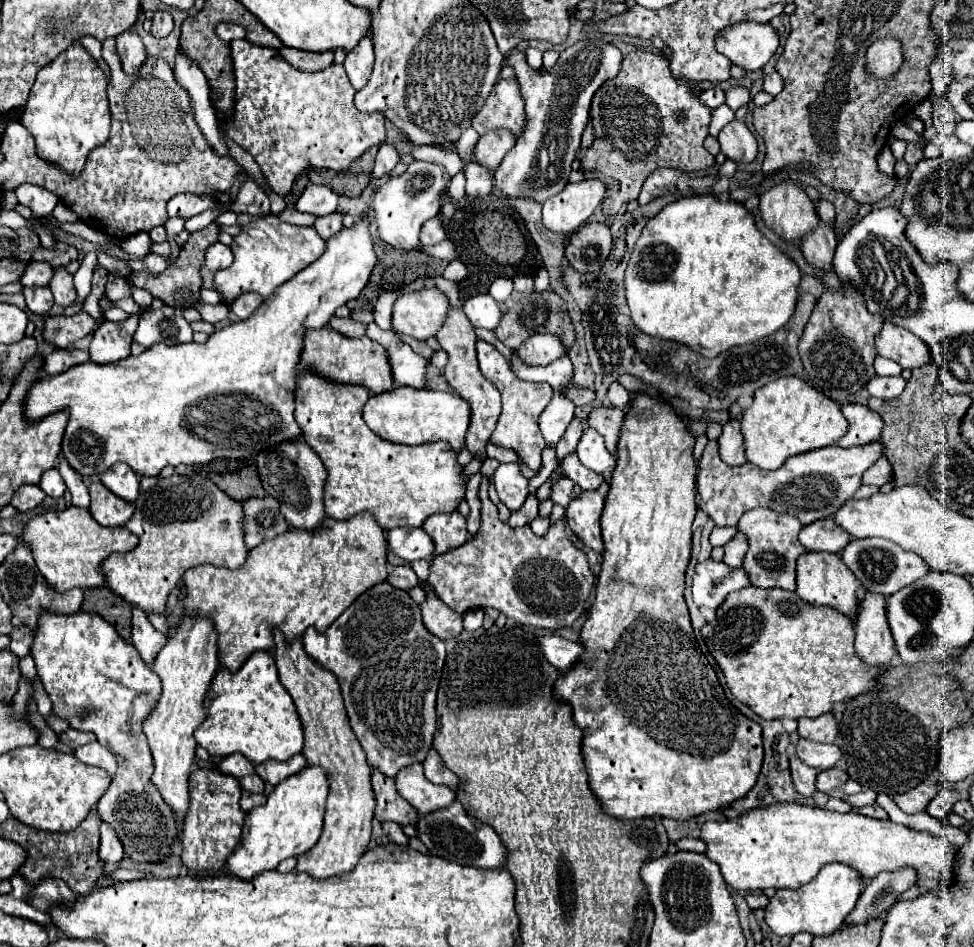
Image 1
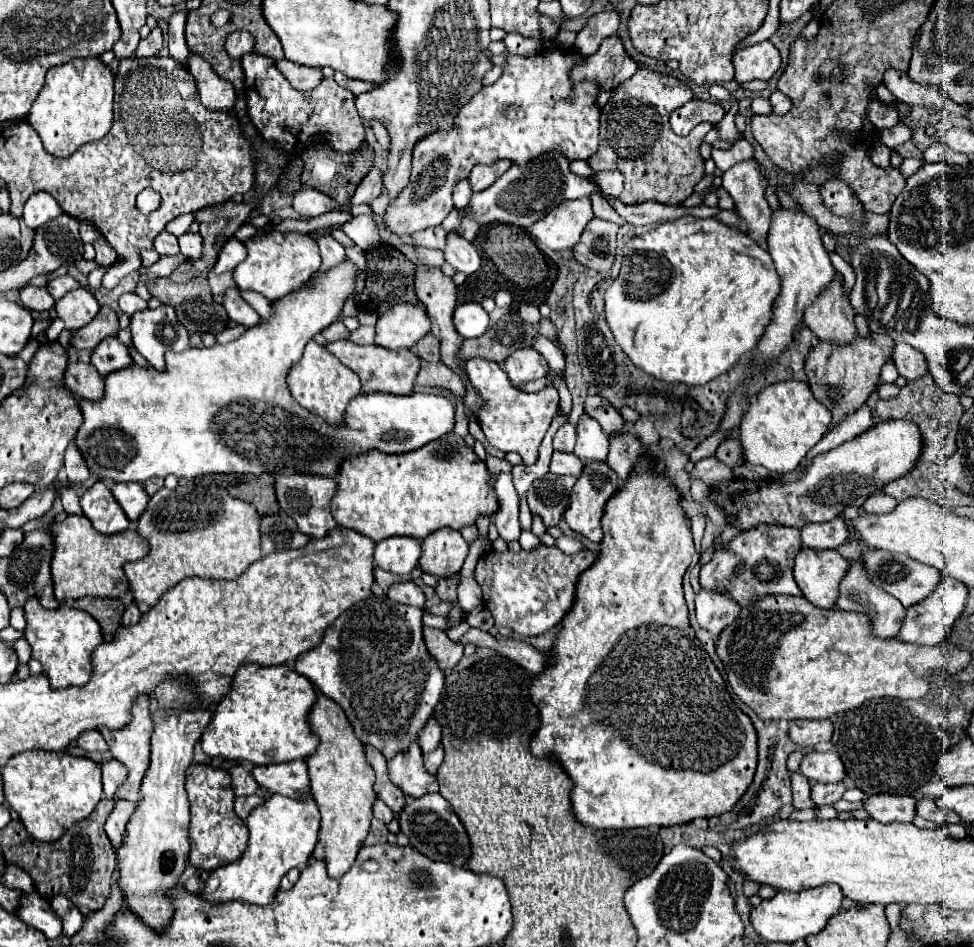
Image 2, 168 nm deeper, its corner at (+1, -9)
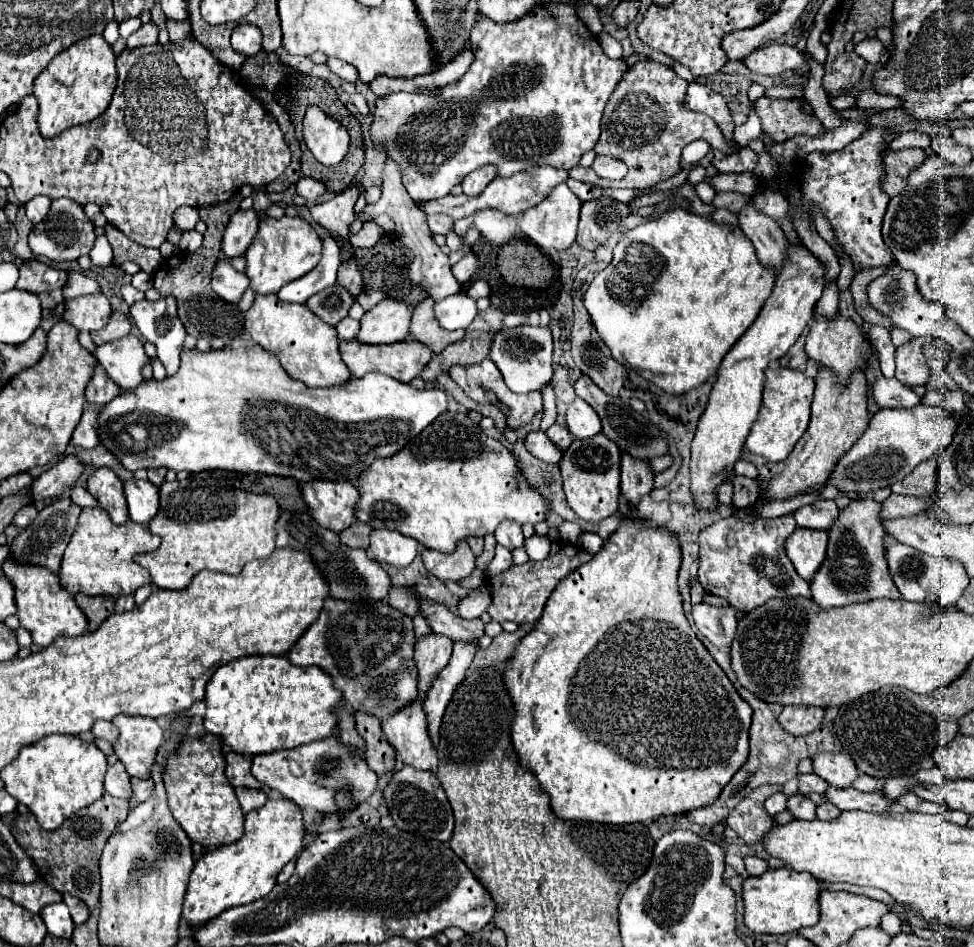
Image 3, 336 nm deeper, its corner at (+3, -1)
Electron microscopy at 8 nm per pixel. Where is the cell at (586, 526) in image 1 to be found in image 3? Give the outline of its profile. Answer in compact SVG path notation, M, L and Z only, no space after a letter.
M604 433L590 439L574 439L564 451L558 467L564 479L564 493L570 507L582 521L600 523L602 519L618 511L620 497L620 449L614 441L608 441Z

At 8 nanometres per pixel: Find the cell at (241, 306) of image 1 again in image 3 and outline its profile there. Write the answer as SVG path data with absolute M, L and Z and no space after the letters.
M218 261L212 273L212 289L228 303L238 303L248 287L248 277L236 271L228 261Z

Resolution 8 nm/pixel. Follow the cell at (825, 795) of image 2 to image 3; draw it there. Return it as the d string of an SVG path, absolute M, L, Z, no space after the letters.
M816 773L810 775L798 775L798 793L808 795L808 793L824 793L828 789L828 783L820 779Z

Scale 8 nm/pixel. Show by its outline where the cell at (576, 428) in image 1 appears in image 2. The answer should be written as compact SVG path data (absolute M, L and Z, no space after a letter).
M568 421L554 435L554 451L572 453L574 451L574 443L576 443L576 425L572 425Z

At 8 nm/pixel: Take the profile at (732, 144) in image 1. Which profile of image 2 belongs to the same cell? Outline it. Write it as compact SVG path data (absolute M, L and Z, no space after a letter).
M746 159L730 167L722 175L722 187L736 201L736 211L748 225L748 235L762 243L770 225L770 205L766 201L766 179L754 159Z

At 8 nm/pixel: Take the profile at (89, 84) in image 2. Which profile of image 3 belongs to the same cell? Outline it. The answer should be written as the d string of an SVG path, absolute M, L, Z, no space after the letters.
M104 35L80 39L72 47L58 53L34 81L34 95L40 103L38 125L42 137L56 137L64 129L92 121L92 117L104 113L116 89L116 79L116 55L112 53L112 47L106 43Z

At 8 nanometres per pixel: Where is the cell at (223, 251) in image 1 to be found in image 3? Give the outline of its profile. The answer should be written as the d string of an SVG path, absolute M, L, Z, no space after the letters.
M238 209L232 217L230 223L224 231L224 255L228 259L244 255L244 251L248 249L250 241L256 237L258 233L258 225L260 225L260 217L254 209L242 211Z

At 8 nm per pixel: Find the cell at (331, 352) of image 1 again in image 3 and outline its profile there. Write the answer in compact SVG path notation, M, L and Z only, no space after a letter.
M410 337L404 341L398 341L398 343L392 343L392 345L364 345L358 341L340 343L340 355L354 377L364 377L370 371L378 371L378 373L390 375L402 383L410 383L434 357L434 353L428 345L424 345L416 339L410 339Z

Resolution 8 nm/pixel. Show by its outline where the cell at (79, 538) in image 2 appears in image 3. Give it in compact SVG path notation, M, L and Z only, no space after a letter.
M82 509L76 533L62 559L62 587L70 593L84 595L134 595L138 587L152 583L150 573L134 563L134 555L154 551L158 545L160 537L152 535L146 525L136 525L130 519L124 525L114 525L104 509Z

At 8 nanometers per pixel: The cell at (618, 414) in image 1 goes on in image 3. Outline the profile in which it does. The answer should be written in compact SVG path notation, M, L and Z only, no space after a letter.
M622 453L622 457L624 457L624 461L622 461L622 483L620 483L622 495L628 501L628 505L632 509L636 509L640 499L652 491L654 473L652 473L648 463L640 463L628 453Z

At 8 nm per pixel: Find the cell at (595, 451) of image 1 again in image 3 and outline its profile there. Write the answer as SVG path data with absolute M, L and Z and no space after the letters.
M576 397L568 411L566 411L566 425L568 431L574 437L592 437L596 433L600 433L600 417L596 415L596 411L580 397Z

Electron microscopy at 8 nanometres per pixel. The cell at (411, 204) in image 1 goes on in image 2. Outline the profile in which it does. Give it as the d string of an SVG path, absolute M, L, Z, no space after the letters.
M492 41L488 49L492 53L506 55L508 65L502 77L494 85L488 85L476 93L474 101L460 109L450 133L434 133L418 141L412 153L410 183L390 201L386 213L382 215L390 233L402 237L426 227L442 225L454 207L454 185L468 177L476 163L494 163L498 159L526 163L530 157L538 157L550 149L560 149L566 157L570 157L570 161L574 161L592 157L598 151L600 111L594 105L598 85L580 83L574 87L570 83L570 67L582 61L578 53L544 49L538 57L518 57L506 53L502 41Z

